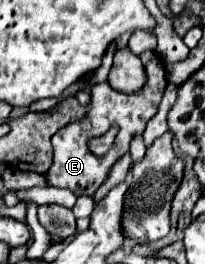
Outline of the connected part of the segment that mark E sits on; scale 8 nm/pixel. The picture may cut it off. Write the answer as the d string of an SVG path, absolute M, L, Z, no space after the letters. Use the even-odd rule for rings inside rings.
M153 57L151 63L145 67L145 71L147 71L147 85L137 95L123 95L115 91L109 83L97 83L91 87L91 105L87 117L83 121L69 123L61 131L57 131L57 135L53 135L53 169L47 171L49 185L67 187L75 195L93 195L103 185L103 181L109 177L111 167L129 151L131 141L143 133L147 121L157 113L159 101L167 87L165 65L159 57ZM113 125L119 127L117 139L113 143L113 153L107 153L103 157L93 155L89 151L89 141L105 135Z

